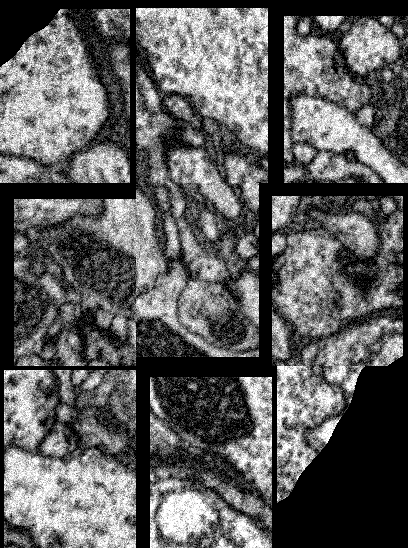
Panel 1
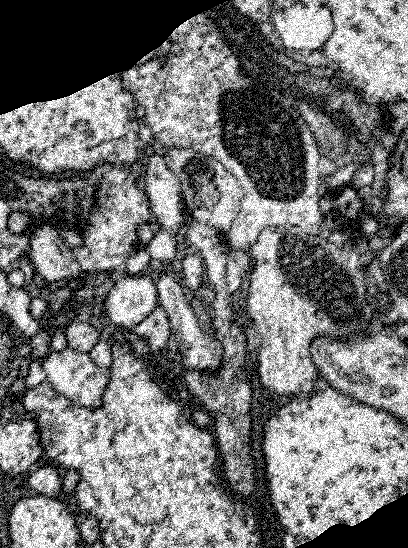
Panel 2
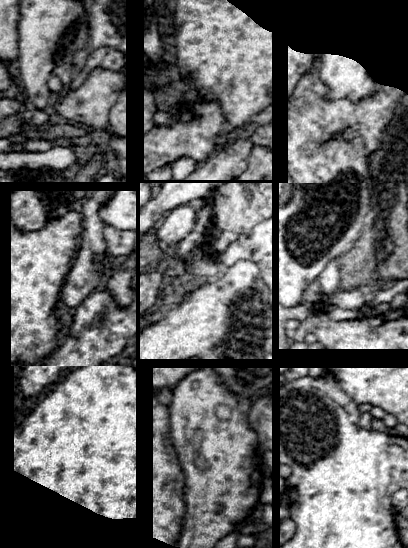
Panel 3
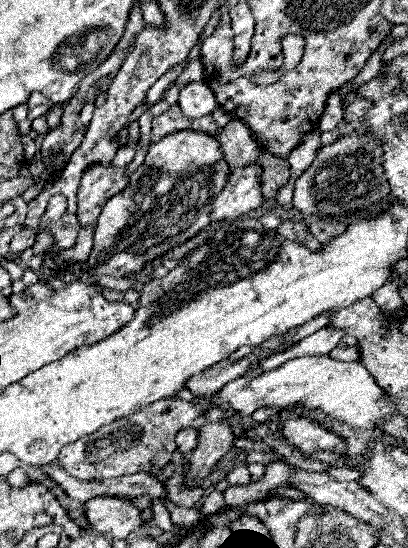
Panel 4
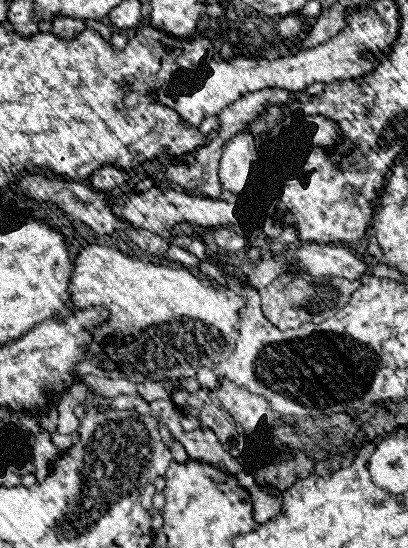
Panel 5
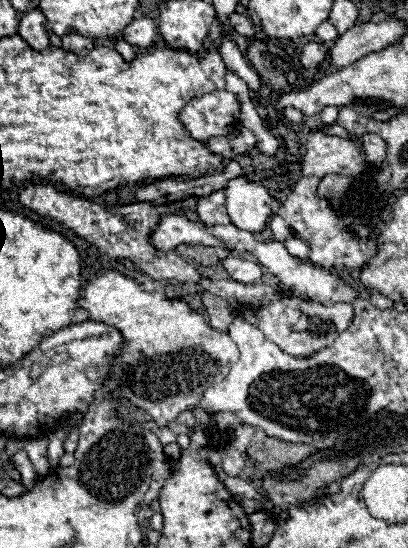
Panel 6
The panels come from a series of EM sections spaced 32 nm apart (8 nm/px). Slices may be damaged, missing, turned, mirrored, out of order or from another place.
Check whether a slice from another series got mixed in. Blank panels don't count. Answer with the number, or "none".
4

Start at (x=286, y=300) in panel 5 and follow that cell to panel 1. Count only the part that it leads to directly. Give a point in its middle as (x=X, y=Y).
(x=210, y=310)

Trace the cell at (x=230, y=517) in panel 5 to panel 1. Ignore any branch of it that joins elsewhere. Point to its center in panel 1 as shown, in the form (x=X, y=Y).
(x=13, y=402)

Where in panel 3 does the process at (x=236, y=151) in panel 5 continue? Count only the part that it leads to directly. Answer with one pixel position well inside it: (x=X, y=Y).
(x=129, y=207)

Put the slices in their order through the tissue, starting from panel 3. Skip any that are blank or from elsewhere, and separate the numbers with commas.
3, 6, 2, 1, 5

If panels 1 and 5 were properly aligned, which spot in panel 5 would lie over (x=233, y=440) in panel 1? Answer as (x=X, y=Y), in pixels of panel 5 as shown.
(x=373, y=377)

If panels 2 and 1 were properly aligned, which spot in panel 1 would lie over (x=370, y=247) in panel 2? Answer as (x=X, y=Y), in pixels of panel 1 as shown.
(x=70, y=319)

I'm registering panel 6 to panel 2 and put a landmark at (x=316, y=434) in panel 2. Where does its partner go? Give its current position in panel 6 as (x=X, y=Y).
(x=36, y=287)

